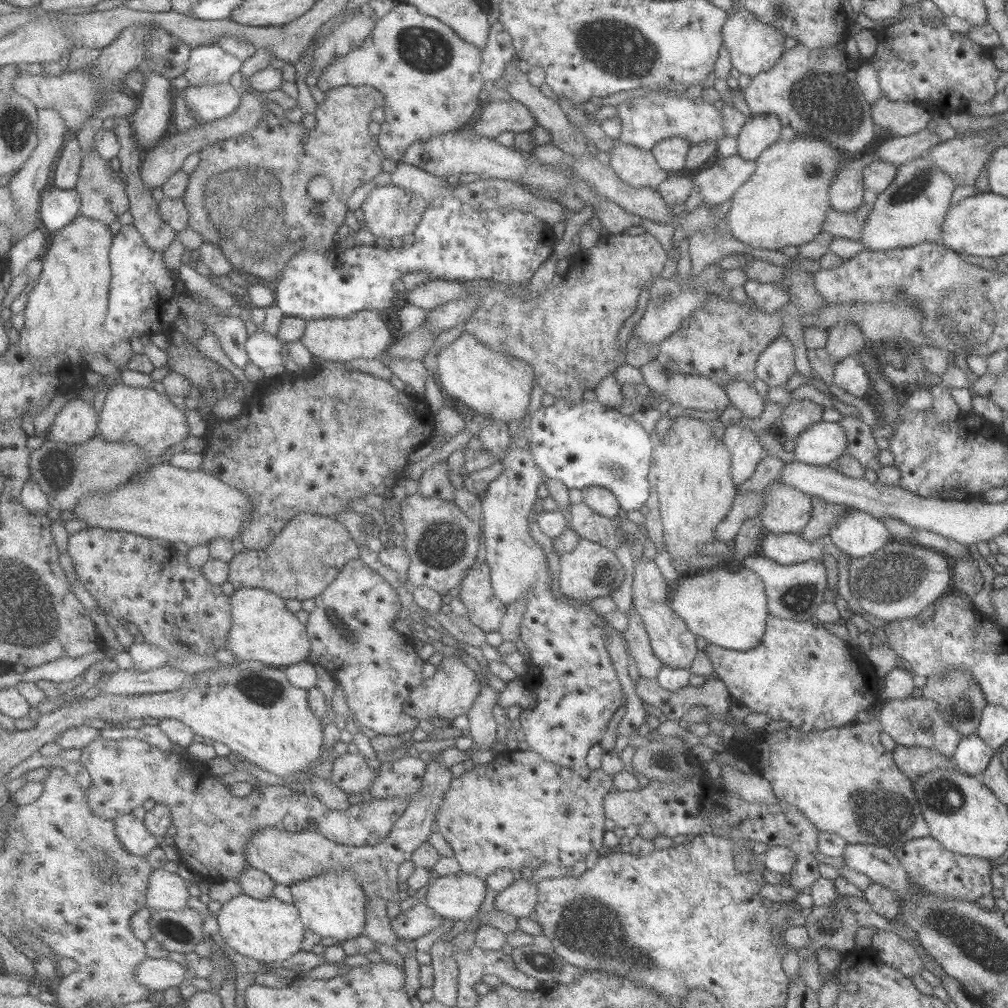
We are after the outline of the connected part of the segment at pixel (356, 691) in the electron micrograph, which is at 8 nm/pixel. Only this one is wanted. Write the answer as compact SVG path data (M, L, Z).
M350 560L344 567L343 570L335 579L335 582L331 584L323 594L315 598L316 607L310 613L309 622L307 624L308 634L312 640L312 656L310 659L313 661L313 664L317 664L323 669L325 669L337 682L344 688L346 693L346 702L349 706L349 710L352 711L357 721L364 725L367 729L373 730L379 736L381 735L403 735L405 732L411 732L419 726L419 719L415 719L413 716L409 716L408 713L405 713L404 707L408 702L408 696L416 690L420 684L424 683L426 679L425 673L423 672L424 665L426 664L419 658L419 654L415 652L415 646L417 645L417 639L412 639L408 635L401 634L393 628L395 622L399 620L400 613L403 611L401 606L401 596L399 592L395 590L396 586L391 586L379 572L367 567L363 560Z

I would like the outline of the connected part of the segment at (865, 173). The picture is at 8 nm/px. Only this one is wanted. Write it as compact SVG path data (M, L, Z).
M881 160L871 162L862 171L863 202L873 203L880 192L885 191L896 174L896 166Z

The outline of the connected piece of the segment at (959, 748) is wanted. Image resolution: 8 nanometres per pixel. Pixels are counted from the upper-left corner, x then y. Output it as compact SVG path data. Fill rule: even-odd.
M971 734L959 740L952 758L954 766L959 772L976 776L985 770L991 757L997 752L977 735Z

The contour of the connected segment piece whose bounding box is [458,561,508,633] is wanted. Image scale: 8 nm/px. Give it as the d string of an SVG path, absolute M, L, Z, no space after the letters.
M487 561L470 569L458 590L469 620L487 633L499 633L508 606L495 595Z

